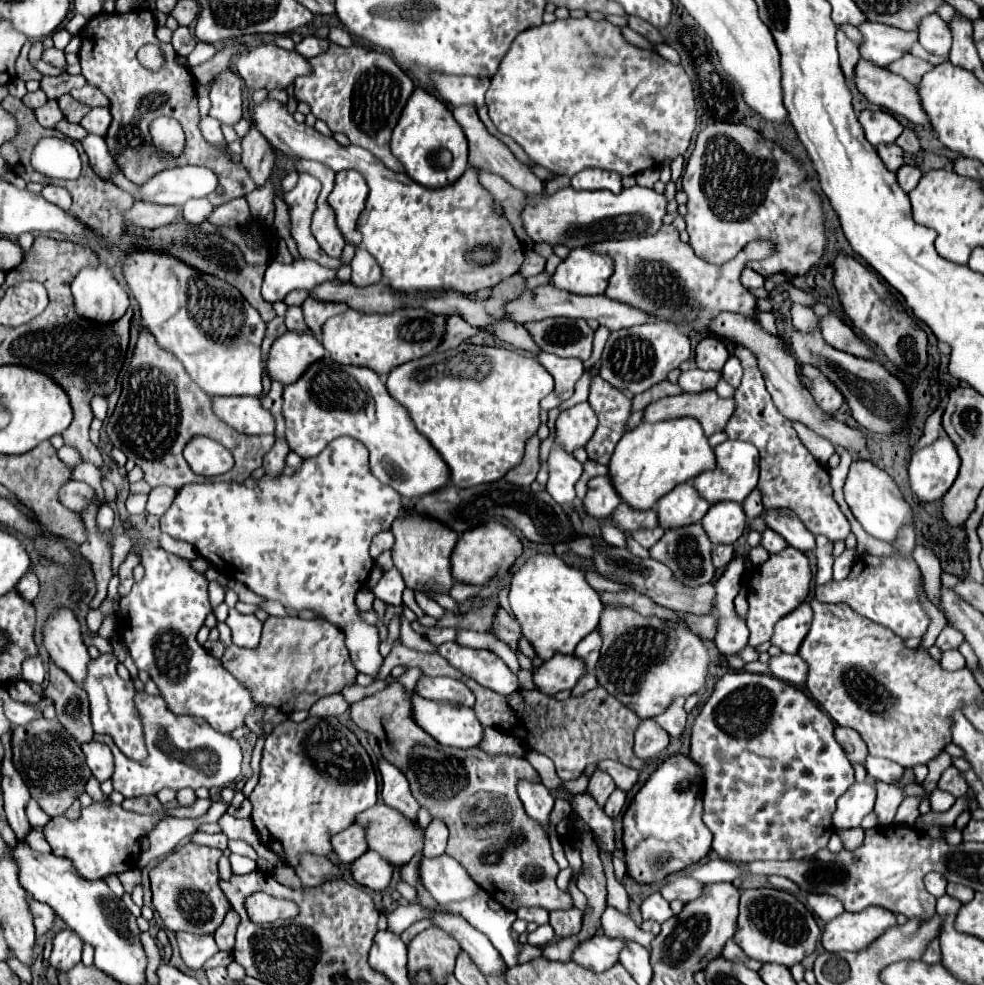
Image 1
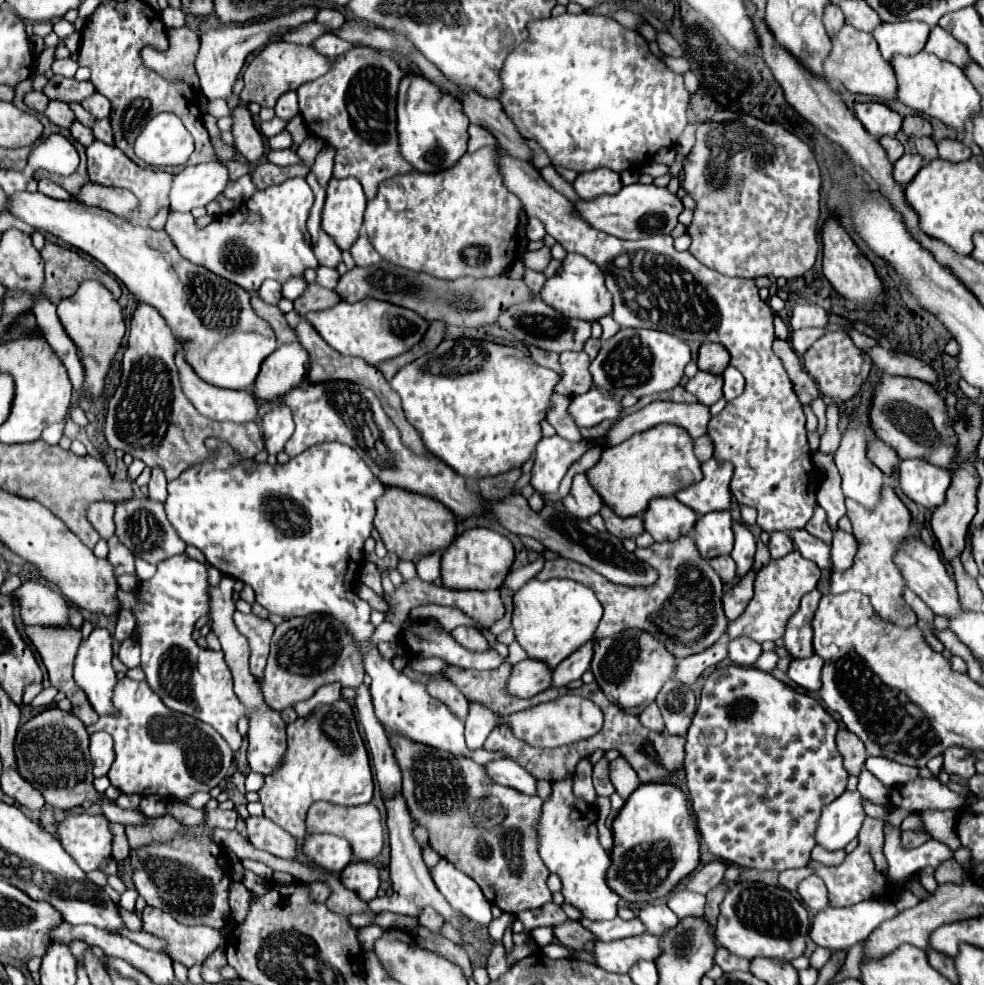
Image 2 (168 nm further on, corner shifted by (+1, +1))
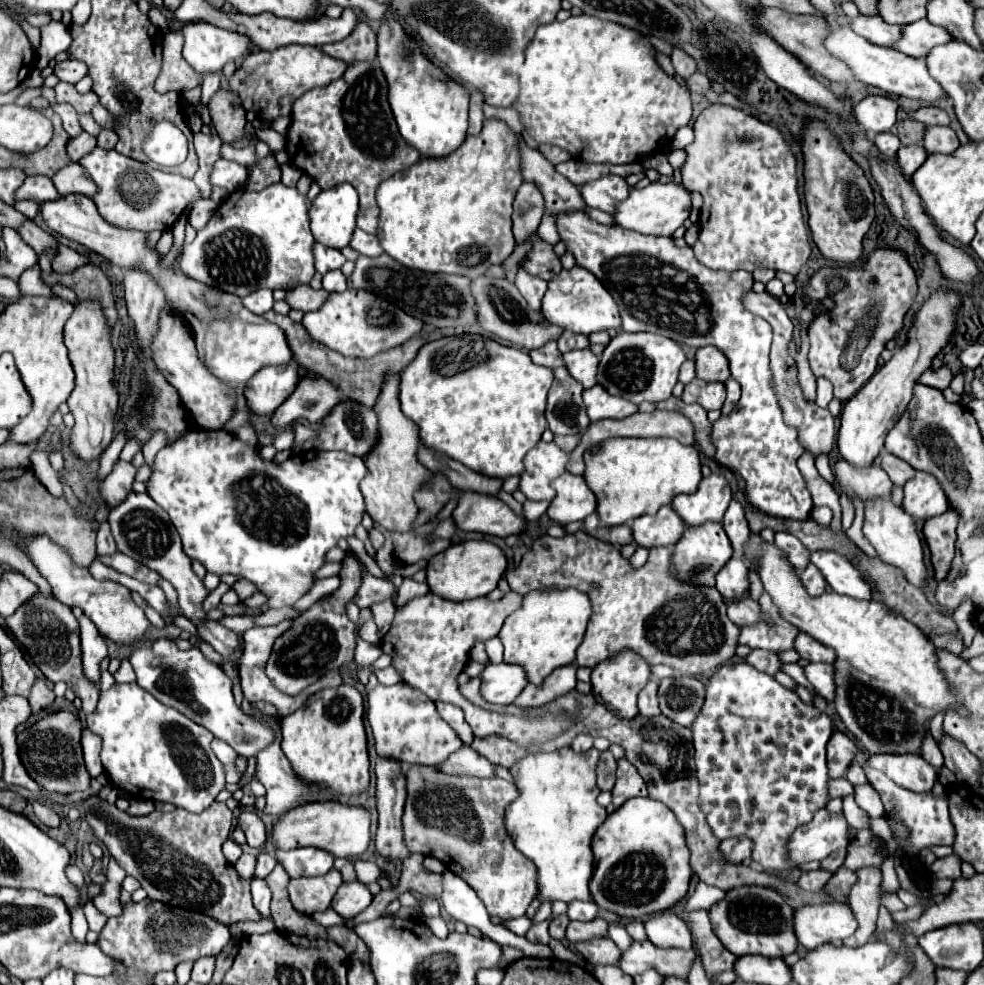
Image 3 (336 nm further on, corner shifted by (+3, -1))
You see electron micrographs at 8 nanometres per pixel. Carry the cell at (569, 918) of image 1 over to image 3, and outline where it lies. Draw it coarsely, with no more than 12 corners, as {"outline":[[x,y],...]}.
{"outline":[[608,936],[576,942],[590,962],[618,962],[620,950]]}

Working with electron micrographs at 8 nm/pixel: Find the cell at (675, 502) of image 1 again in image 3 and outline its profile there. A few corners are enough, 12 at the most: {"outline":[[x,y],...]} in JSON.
{"outline":[[672,506],[632,522],[638,546],[674,546],[686,522]]}

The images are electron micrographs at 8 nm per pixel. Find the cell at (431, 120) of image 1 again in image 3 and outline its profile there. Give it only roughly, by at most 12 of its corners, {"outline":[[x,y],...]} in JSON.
{"outline":[[392,16],[378,62],[406,144],[444,158],[466,138],[468,90]]}

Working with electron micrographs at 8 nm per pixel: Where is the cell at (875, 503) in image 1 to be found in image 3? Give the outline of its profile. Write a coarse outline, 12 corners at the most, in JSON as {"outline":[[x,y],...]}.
{"outline":[[936,292],[908,342],[850,398],[838,452],[874,464],[922,370],[946,346],[960,298]]}

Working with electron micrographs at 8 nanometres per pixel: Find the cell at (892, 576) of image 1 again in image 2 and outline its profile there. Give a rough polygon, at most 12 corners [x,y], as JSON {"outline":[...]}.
{"outline":[[892,484],[872,512],[846,500],[860,548],[830,592],[864,592],[884,620],[916,624],[894,564],[912,516]]}

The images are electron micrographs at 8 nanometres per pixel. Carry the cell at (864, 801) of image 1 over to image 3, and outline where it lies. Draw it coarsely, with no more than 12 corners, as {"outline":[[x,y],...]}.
{"outline":[[826,808],[790,838],[794,866],[848,846],[848,822]]}

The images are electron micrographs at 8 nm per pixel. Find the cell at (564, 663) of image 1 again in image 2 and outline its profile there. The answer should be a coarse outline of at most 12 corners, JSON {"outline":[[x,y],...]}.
{"outline":[[540,660],[514,664],[506,692],[532,698],[544,692],[552,670]]}

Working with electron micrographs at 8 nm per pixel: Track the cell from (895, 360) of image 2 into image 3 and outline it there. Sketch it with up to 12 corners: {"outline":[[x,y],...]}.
{"outline":[[948,366],[928,368],[918,378],[920,384],[946,390],[952,380]]}

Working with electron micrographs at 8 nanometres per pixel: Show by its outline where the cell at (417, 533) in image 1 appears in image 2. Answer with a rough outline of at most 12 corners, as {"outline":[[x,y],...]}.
{"outline":[[392,486],[374,526],[400,560],[444,552],[456,516],[430,496]]}

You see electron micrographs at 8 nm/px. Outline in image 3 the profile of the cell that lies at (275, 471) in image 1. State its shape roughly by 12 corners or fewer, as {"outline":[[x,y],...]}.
{"outline":[[302,378],[292,396],[272,414],[284,430],[302,414],[318,422],[340,392],[324,378]]}

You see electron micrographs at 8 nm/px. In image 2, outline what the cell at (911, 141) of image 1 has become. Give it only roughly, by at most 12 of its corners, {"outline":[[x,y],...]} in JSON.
{"outline":[[914,114],[904,118],[906,136],[932,136],[928,118]]}

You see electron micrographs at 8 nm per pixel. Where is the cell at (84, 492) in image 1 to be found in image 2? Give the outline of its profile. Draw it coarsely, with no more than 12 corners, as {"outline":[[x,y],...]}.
{"outline":[[94,502],[88,520],[104,540],[114,536],[114,504]]}

